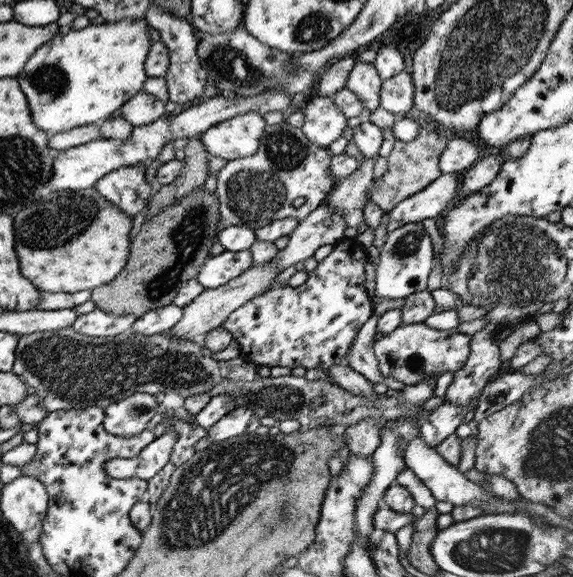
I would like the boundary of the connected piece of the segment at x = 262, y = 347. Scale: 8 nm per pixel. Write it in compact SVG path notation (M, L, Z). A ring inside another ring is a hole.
M344 237L338 244L335 244L334 249L331 254L324 258L321 262L318 262L317 267L309 273L307 281L296 288L276 286L273 289L268 289L264 294L252 298L252 300L244 303L244 306L237 308L235 311L232 311L232 314L225 320L222 326L231 332L234 342L237 342L240 346L241 359L248 362L254 363L257 366L283 366L288 368L296 368L296 366L302 366L306 370L314 370L314 368L326 369L330 368L333 364L345 364L347 362L347 354L352 344L352 341L356 338L358 331L363 327L363 324L373 315L372 307L373 302L365 289L365 274L366 271L364 267L369 263L368 252L364 247L359 244L353 238Z

